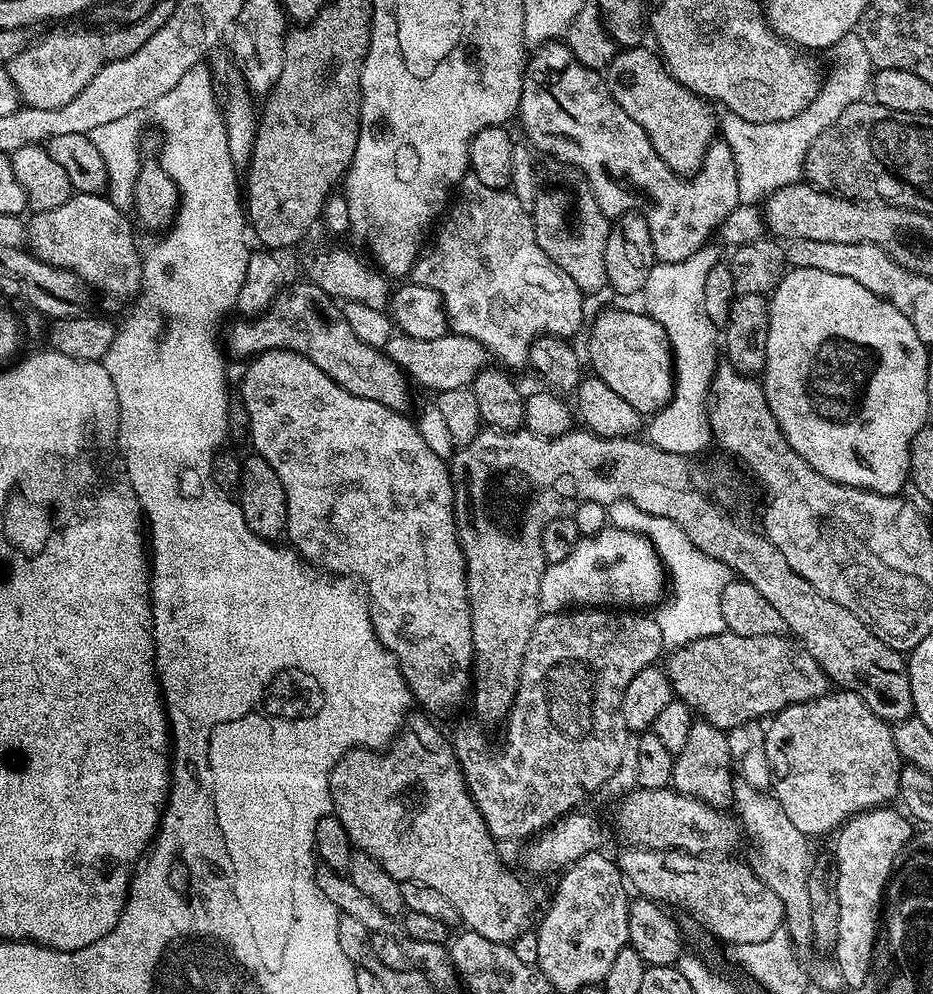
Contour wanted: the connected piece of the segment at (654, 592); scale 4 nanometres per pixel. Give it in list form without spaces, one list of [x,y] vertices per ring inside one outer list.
[[[605,526],[605,528],[603,528],[603,530],[601,530],[596,536],[585,536],[581,538],[580,541],[574,546],[574,550],[570,550],[570,554],[566,554],[566,558],[562,558],[562,562],[558,562],[557,564],[549,564],[545,567],[544,573],[542,574],[542,582],[540,583],[540,610],[541,613],[544,614],[549,612],[563,612],[565,610],[572,610],[577,606],[587,606],[592,610],[604,610],[609,606],[616,610],[648,610],[648,607],[651,609],[653,606],[661,603],[665,592],[666,573],[664,571],[664,565],[660,562],[660,555],[656,553],[655,546],[652,545],[652,543],[649,542],[645,536],[640,536],[637,532],[627,532],[621,528]]]

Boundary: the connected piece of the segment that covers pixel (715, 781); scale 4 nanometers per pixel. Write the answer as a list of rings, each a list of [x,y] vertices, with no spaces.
[[[697,719],[690,726],[686,746],[682,746],[682,750],[675,753],[671,787],[684,796],[692,796],[696,800],[724,810],[733,803],[732,776],[734,778],[734,763],[725,729],[715,728],[707,720]]]

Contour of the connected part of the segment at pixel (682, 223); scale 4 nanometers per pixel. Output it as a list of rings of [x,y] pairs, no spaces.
[[[567,43],[541,44],[533,52],[536,53],[533,56],[531,53],[526,60],[518,113],[518,121],[528,135],[527,143],[537,153],[545,152],[548,156],[561,156],[568,160],[564,162],[577,169],[581,177],[588,181],[598,206],[610,218],[639,210],[650,226],[657,261],[682,262],[709,243],[726,216],[740,204],[738,170],[734,166],[728,143],[722,138],[713,139],[698,171],[691,178],[679,176],[670,170],[670,166],[666,166],[666,162],[662,162],[662,158],[658,158],[658,150],[650,146],[646,130],[642,130],[642,126],[638,126],[638,122],[634,122],[634,118],[630,118],[630,114],[626,114],[626,110],[614,102],[603,75],[597,69],[587,68],[576,61]]]

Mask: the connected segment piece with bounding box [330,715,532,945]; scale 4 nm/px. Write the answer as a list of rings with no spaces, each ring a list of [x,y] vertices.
[[[413,715],[405,723],[400,735],[392,741],[387,750],[379,752],[367,748],[357,748],[348,752],[337,762],[330,778],[332,811],[336,819],[342,822],[342,826],[346,830],[346,834],[352,839],[353,845],[359,851],[370,854],[370,858],[374,858],[374,862],[378,862],[378,866],[382,866],[382,870],[386,870],[386,874],[390,874],[394,879],[401,882],[409,880],[438,890],[438,894],[443,894],[450,902],[450,906],[454,906],[459,923],[464,923],[463,927],[467,931],[482,934],[482,938],[490,938],[490,942],[511,945],[513,941],[516,941],[529,931],[528,923],[532,920],[532,900],[528,897],[528,892],[524,889],[523,882],[504,868],[503,862],[500,861],[500,856],[496,853],[496,848],[498,848],[497,841],[493,840],[492,835],[489,834],[488,827],[476,808],[476,803],[472,801],[472,795],[468,792],[464,775],[456,761],[456,755],[452,752],[451,743],[430,721],[423,720],[423,718],[428,718],[423,715],[420,715],[421,717],[415,716]]]

